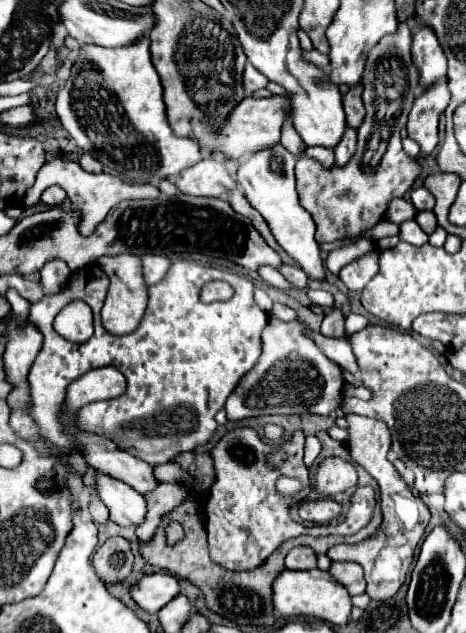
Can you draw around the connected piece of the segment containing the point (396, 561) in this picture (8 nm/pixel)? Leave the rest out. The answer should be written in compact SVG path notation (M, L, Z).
M346 416L348 422L348 452L354 462L358 462L380 486L380 504L382 504L382 526L380 530L358 542L358 544L338 544L328 550L330 560L338 562L358 562L364 568L364 578L368 582L366 594L372 600L388 600L392 598L398 588L404 584L406 572L414 560L414 550L418 546L418 540L424 534L424 528L430 520L430 512L426 504L412 496L412 492L406 488L404 480L396 472L396 468L388 462L386 454L390 450L390 430L372 418L364 416Z

